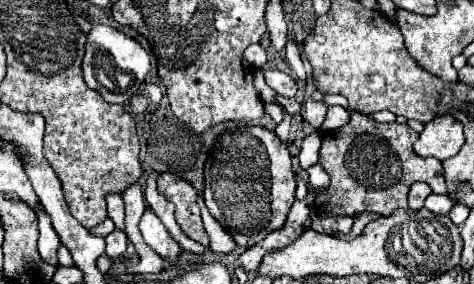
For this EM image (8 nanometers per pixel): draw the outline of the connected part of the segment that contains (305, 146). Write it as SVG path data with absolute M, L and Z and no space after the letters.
M313 132L309 134L303 144L301 144L301 152L299 152L299 164L301 168L309 168L311 164L317 164L317 154L321 148L321 134Z

